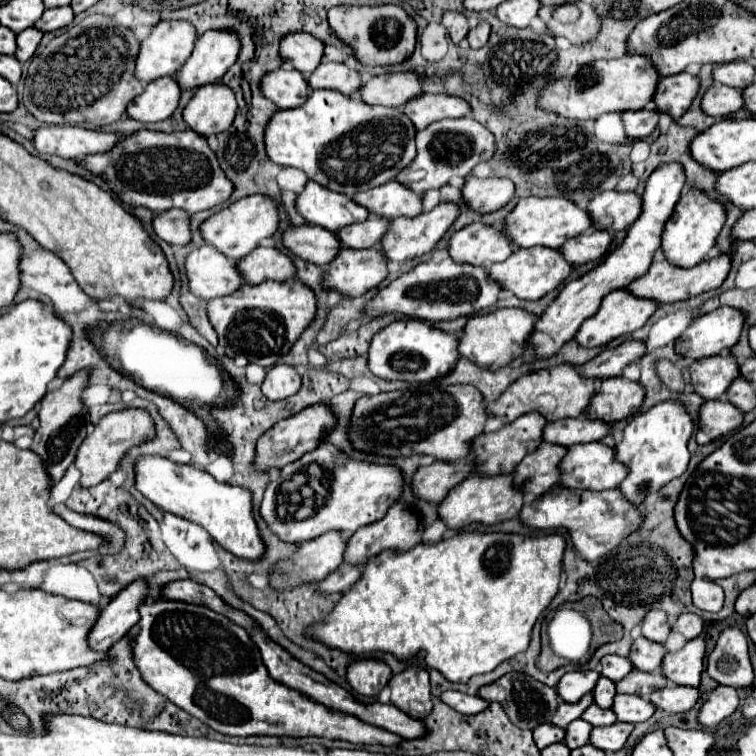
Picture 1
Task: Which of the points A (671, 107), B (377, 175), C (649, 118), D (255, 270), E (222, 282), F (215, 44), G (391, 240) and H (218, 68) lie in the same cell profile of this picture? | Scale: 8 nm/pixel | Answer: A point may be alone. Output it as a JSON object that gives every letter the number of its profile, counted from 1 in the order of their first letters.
{"A":1,"B":2,"C":3,"D":4,"E":5,"F":6,"G":7,"H":6}

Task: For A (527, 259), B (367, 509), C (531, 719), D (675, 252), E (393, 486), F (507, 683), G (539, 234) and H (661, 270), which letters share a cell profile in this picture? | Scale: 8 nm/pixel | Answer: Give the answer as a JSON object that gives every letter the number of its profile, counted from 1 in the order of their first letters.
{"A":1,"B":2,"C":3,"D":4,"E":2,"F":3,"G":5,"H":6}

